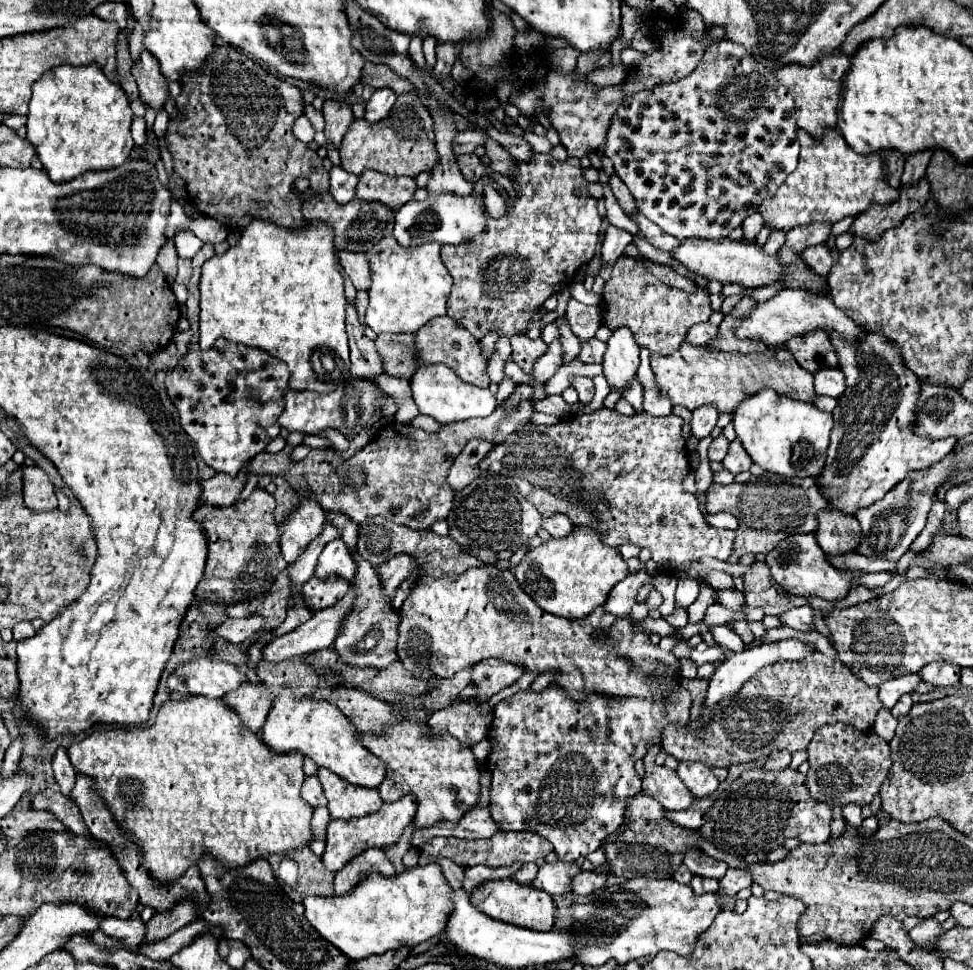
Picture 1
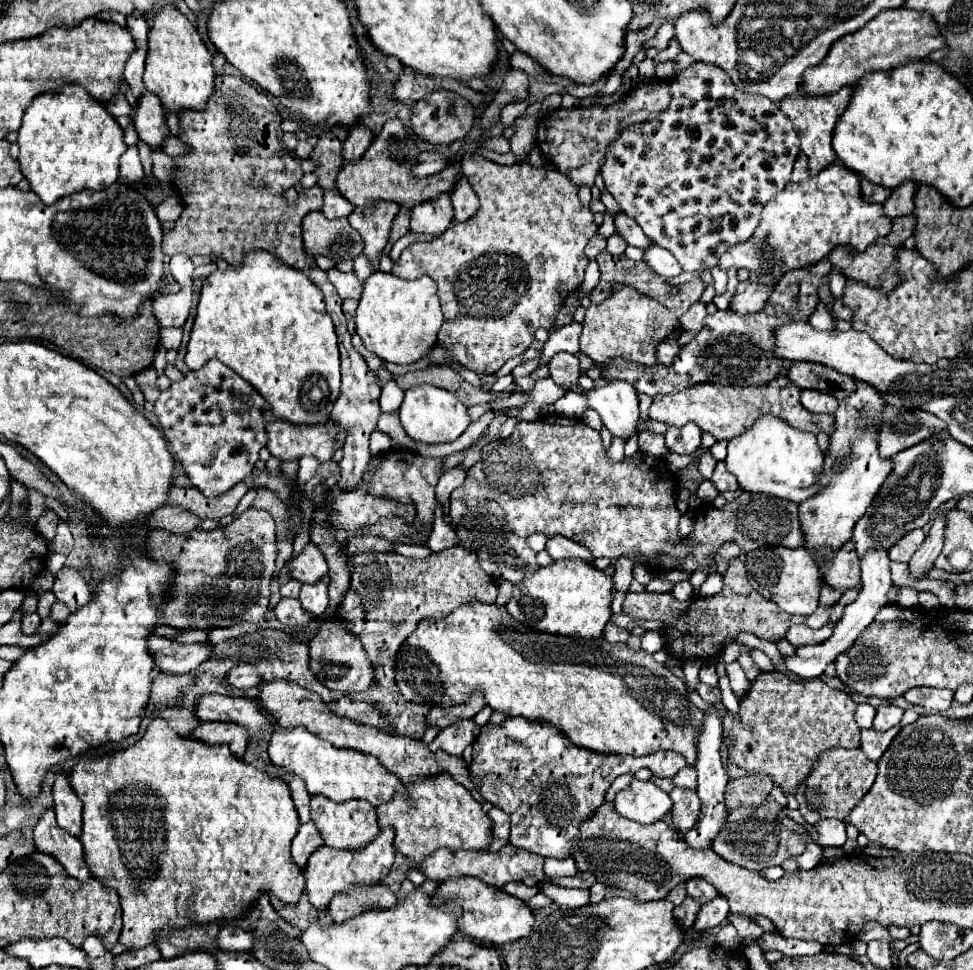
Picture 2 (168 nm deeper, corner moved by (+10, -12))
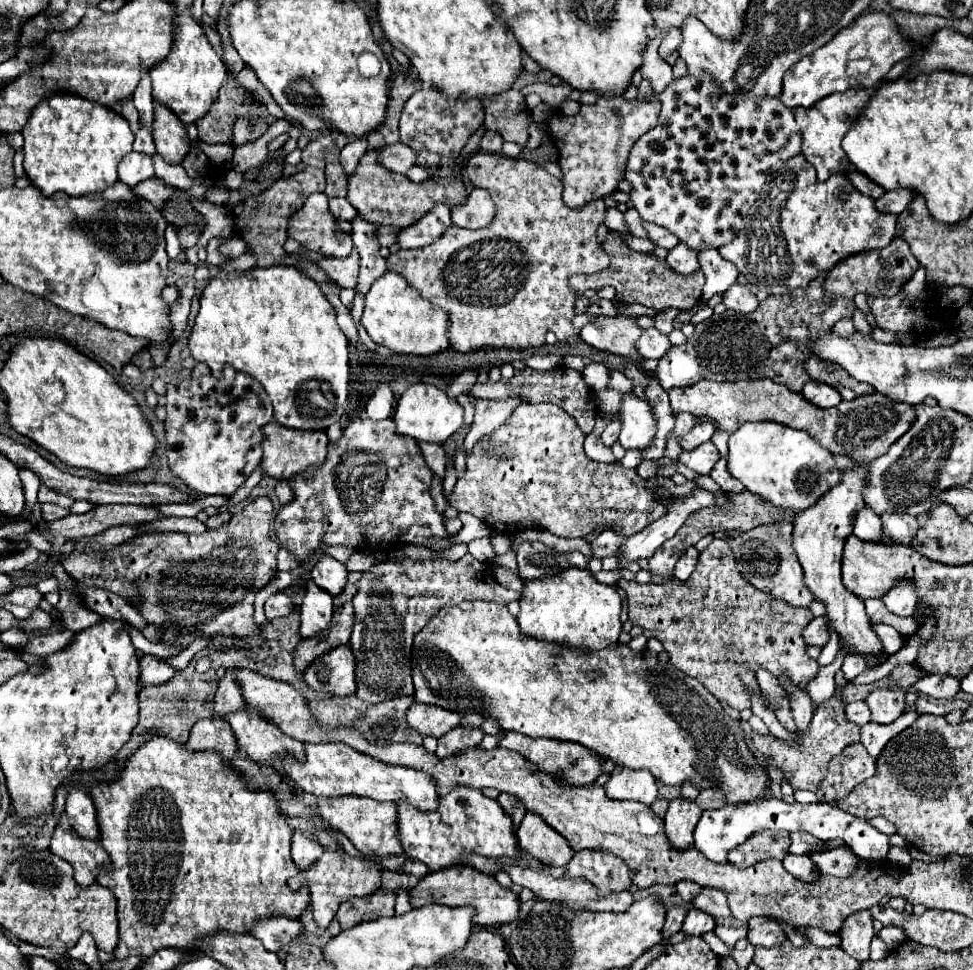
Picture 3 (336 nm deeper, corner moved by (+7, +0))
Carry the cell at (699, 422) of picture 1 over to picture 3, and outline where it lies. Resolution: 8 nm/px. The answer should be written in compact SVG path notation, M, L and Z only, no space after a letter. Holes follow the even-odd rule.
M698 423L698 425L694 425L692 427L692 431L688 433L688 435L684 435L682 437L682 447L686 449L686 451L692 451L692 449L696 449L698 445L702 445L702 443L706 443L706 441L710 441L710 437L714 435L714 425L712 423Z

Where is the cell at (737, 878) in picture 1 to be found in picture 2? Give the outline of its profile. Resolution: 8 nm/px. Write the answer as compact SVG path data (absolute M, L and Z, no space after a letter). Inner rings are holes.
M717 895L715 899L701 905L701 911L695 919L695 931L707 931L711 927L721 925L727 919L727 913L729 913L727 897L723 899L723 895Z

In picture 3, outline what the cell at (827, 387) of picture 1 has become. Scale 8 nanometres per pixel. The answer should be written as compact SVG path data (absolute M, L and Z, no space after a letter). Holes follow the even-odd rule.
M808 381L808 383L804 385L804 389L802 389L802 397L804 397L806 401L810 401L812 405L822 407L822 409L836 407L836 405L842 401L834 387L826 385L826 383L818 383L818 381Z

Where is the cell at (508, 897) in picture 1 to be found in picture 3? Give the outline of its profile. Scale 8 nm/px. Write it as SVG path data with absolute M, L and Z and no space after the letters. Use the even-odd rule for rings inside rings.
M452 867L452 869L442 869L442 871L430 871L426 877L422 877L412 889L408 889L410 895L410 905L414 909L428 905L428 903L440 903L448 907L458 907L458 905L472 905L476 909L474 923L482 927L492 927L500 923L514 921L518 917L518 895L510 889L502 889L500 883L492 875L484 875L472 867Z

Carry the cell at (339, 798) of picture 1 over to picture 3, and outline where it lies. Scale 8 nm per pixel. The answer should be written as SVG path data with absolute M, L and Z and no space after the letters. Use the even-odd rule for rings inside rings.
M354 795L342 799L318 799L318 811L330 827L342 831L352 845L368 857L392 857L404 855L398 839L398 811L396 803L374 803L374 799L358 799Z

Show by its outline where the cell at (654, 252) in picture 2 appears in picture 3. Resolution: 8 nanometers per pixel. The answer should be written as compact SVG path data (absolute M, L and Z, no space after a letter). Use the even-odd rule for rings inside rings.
M680 243L678 247L674 247L668 257L666 257L668 265L680 273L680 275L692 275L694 271L700 269L700 261L698 261L698 251L690 249L686 243Z

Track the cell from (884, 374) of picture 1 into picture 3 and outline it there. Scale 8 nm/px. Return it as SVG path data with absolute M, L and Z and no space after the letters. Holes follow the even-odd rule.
M854 469L842 473L842 483L838 487L832 487L814 507L808 507L802 513L796 513L794 517L794 533L792 533L792 545L798 555L798 561L804 569L804 585L810 589L816 601L826 605L826 619L828 625L838 633L840 645L848 649L848 653L858 653L866 657L870 667L880 665L884 659L882 641L872 629L872 623L864 611L864 601L852 595L842 579L840 579L840 561L842 561L842 547L848 535L852 533L854 525L854 511L862 507L862 489L864 489L864 477L866 469Z

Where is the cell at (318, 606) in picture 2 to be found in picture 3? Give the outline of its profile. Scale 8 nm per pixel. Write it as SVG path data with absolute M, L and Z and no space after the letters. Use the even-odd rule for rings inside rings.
M314 581L306 585L306 595L300 605L300 635L302 639L316 637L318 633L330 629L334 613L332 595L322 591Z

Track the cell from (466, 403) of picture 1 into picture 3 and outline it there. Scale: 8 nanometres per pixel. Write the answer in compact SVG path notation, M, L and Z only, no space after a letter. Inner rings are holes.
M416 383L416 385L410 385L402 393L396 413L394 413L394 423L396 423L398 435L406 435L406 437L412 437L416 441L426 441L426 443L442 443L444 439L448 439L460 429L462 417L464 417L462 405L456 401L450 401L444 391L440 391L434 385Z

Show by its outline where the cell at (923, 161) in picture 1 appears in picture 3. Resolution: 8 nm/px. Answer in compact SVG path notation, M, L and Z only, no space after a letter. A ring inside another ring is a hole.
M900 189L900 191L888 191L884 193L880 199L876 199L876 209L880 213L892 213L892 215L900 215L906 205L912 201L912 191L910 189Z

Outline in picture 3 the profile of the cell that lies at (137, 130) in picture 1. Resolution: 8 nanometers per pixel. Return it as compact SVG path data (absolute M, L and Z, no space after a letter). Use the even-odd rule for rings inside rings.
M132 151L118 165L118 179L122 183L126 183L128 187L134 187L134 185L138 185L138 183L142 183L142 181L146 181L150 177L154 177L152 157L144 155L144 153Z

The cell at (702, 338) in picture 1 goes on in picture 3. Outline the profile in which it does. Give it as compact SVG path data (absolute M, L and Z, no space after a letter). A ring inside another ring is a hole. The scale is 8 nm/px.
M656 327L642 331L642 335L636 341L636 351L644 359L660 359L666 353L666 349L670 349L670 347L672 345L670 345L668 337L662 335L662 333L658 333Z

